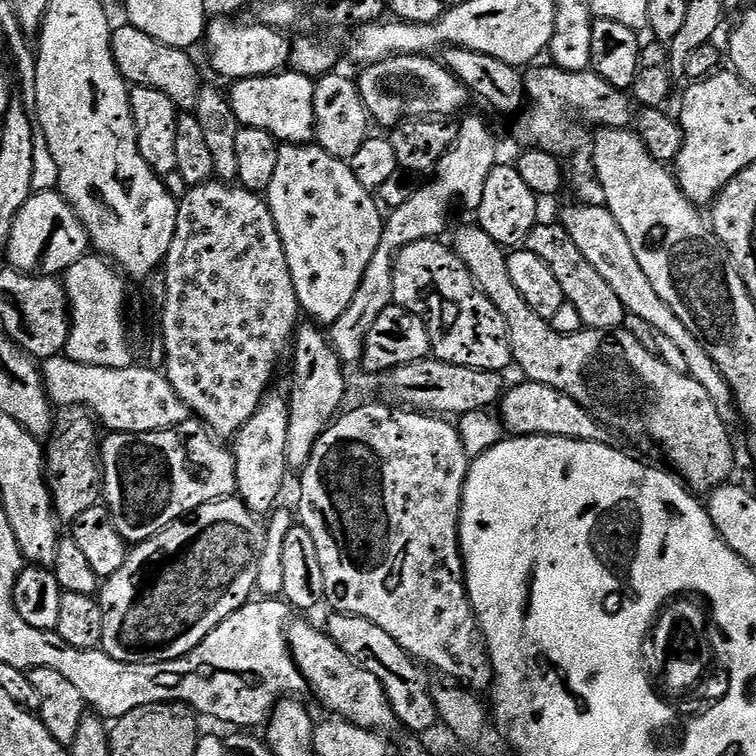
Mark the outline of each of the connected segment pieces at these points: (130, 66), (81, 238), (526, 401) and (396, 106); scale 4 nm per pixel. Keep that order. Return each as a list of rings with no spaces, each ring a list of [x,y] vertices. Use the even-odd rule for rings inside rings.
[[[124,22],[121,28],[116,26],[112,29],[112,53],[122,78],[128,81],[129,85],[162,90],[162,94],[166,94],[174,101],[181,113],[188,114],[195,109],[202,81],[200,72],[192,61],[191,51],[166,46],[158,42],[158,38],[150,38],[150,34],[138,30],[130,22]]]
[[[56,190],[38,192],[29,198],[22,210],[18,210],[18,218],[14,218],[7,263],[17,272],[59,277],[67,268],[74,266],[78,258],[89,255],[89,252],[88,229],[68,201]]]
[[[525,379],[524,384],[516,384],[512,389],[503,393],[499,401],[499,419],[502,428],[509,437],[514,436],[557,436],[571,440],[599,440],[605,439],[605,429],[590,413],[574,398],[554,390],[550,386],[542,386],[538,382]]]
[[[431,55],[423,56],[391,56],[385,60],[379,60],[373,64],[363,65],[359,69],[358,83],[360,86],[360,97],[366,106],[369,117],[373,121],[376,120],[384,127],[384,130],[397,128],[406,120],[421,120],[427,116],[446,116],[455,117],[455,112],[463,113],[470,101],[470,93],[464,84],[456,75],[448,71],[439,59],[433,58]]]

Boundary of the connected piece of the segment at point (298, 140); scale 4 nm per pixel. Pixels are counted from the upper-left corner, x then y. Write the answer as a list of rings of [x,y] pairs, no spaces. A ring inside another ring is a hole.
[[[281,70],[270,76],[255,76],[235,81],[226,95],[234,110],[234,118],[246,128],[266,130],[284,144],[310,144],[316,138],[314,122],[314,90],[316,80],[301,72]]]

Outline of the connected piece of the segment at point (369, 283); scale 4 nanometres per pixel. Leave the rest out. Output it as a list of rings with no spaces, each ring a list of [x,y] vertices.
[[[465,115],[456,126],[456,141],[450,146],[447,154],[441,158],[434,169],[429,184],[417,187],[402,206],[391,209],[387,213],[382,242],[378,242],[378,250],[374,250],[374,258],[370,258],[370,266],[366,266],[366,274],[362,274],[362,282],[358,286],[358,294],[346,306],[342,318],[330,325],[332,348],[338,354],[344,366],[359,365],[364,353],[364,339],[374,326],[378,314],[394,303],[394,262],[397,252],[406,246],[423,240],[435,240],[443,237],[444,227],[448,224],[448,215],[452,212],[452,200],[472,210],[482,206],[482,194],[486,191],[486,178],[490,178],[490,170],[498,163],[496,157],[496,136],[492,128],[480,116]]]

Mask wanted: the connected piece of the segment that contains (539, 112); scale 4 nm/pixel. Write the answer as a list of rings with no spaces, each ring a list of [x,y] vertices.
[[[540,66],[529,67],[522,76],[528,105],[515,117],[520,146],[541,148],[564,158],[583,138],[584,124],[596,124],[597,129],[633,127],[634,101],[625,89],[610,86],[606,78],[591,70],[567,72],[555,66],[536,67]]]

